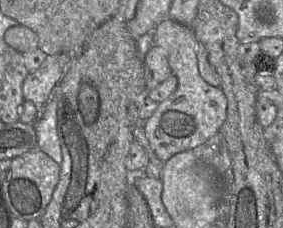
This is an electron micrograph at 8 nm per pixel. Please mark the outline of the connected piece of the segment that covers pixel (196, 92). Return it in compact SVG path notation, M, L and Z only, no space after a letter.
M165 18L152 33L154 45L165 50L172 74L177 78L175 92L158 103L151 117L143 123L154 153L165 163L172 156L203 144L220 131L226 119L227 100L220 87L207 84L199 74L197 38L191 27Z

